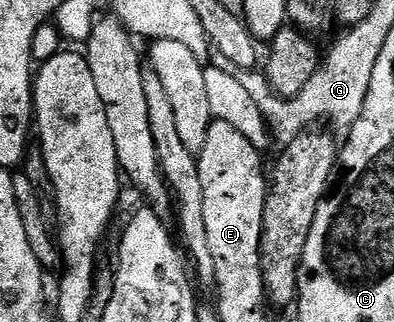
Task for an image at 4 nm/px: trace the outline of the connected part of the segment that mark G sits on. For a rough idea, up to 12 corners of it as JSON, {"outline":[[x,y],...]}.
{"outline":[[346,31],[300,94],[272,94],[265,75],[215,51],[237,76],[273,139],[290,144],[323,116],[349,131],[376,62]]}

